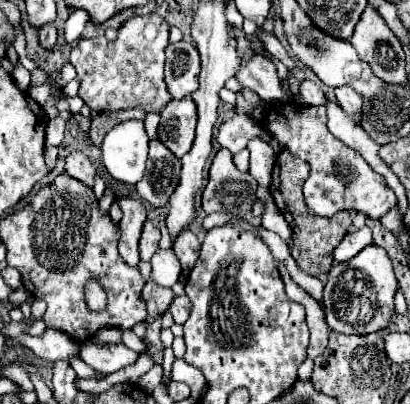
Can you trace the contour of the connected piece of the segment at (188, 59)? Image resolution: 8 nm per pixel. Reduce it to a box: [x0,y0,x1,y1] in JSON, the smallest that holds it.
[164,41,200,99]

